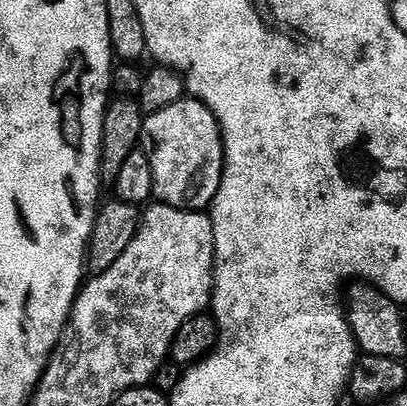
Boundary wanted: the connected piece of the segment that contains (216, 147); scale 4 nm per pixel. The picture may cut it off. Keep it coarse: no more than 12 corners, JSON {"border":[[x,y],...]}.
{"border":[[184,99],[143,118],[158,204],[203,211],[219,189],[214,115]]}

